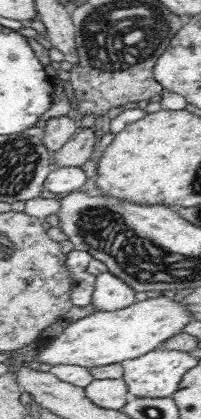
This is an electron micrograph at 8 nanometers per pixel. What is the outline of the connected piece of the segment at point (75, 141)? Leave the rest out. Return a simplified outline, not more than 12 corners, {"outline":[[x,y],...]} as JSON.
{"outline":[[78,128],[52,152],[52,167],[80,167],[91,157],[94,129]]}

